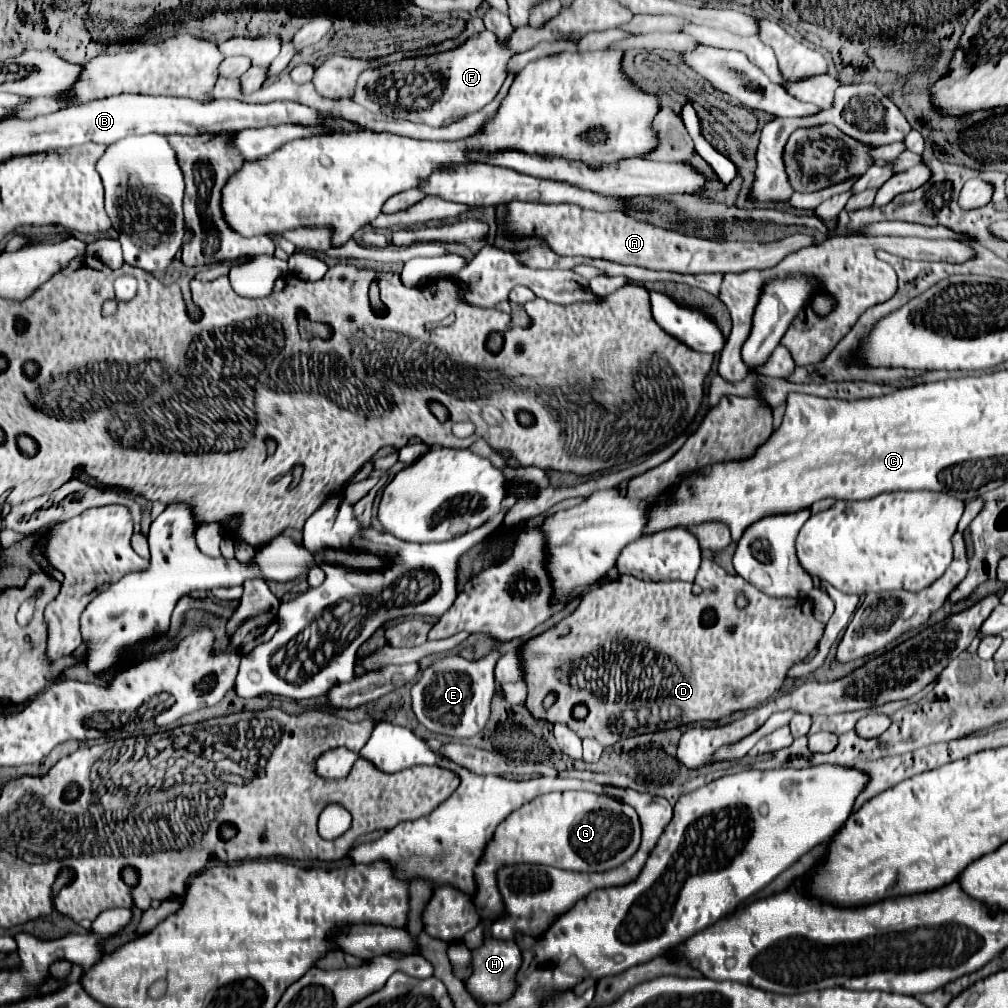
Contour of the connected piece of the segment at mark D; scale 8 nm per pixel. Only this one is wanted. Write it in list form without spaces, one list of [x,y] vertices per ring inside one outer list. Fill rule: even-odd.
[[[703,559],[701,567],[699,567],[699,573],[697,573],[697,577],[695,577],[693,583],[683,583],[683,581],[647,583],[647,581],[639,581],[639,579],[635,579],[635,577],[621,575],[617,581],[603,583],[603,585],[593,585],[593,587],[583,595],[583,601],[581,601],[581,605],[577,607],[575,613],[571,613],[569,617],[565,617],[565,619],[563,619],[561,623],[557,623],[553,629],[549,629],[549,631],[545,631],[545,633],[541,633],[541,635],[537,635],[537,637],[533,637],[533,639],[527,641],[527,679],[525,679],[527,685],[529,685],[527,707],[529,707],[529,711],[533,713],[533,717],[537,717],[537,719],[547,719],[549,723],[557,723],[557,721],[567,723],[571,729],[577,731],[577,735],[581,735],[581,737],[597,737],[601,745],[613,745],[619,737],[629,735],[629,733],[623,733],[623,727],[619,725],[619,721],[617,721],[617,723],[611,721],[613,711],[609,713],[609,705],[607,705],[607,703],[617,705],[619,715],[621,715],[623,711],[627,711],[627,709],[641,711],[641,709],[655,709],[655,707],[657,707],[657,709],[663,713],[663,715],[659,717],[659,727],[687,725],[687,723],[695,723],[695,721],[719,721],[721,717],[727,717],[727,715],[731,715],[733,711],[745,711],[745,709],[751,709],[751,707],[755,707],[755,705],[767,701],[767,699],[783,685],[783,681],[785,681],[785,677],[787,677],[787,671],[789,671],[795,663],[803,661],[803,659],[817,647],[817,643],[819,643],[819,639],[821,639],[821,635],[823,635],[823,627],[825,627],[823,623],[815,621],[815,617],[813,617],[813,607],[811,607],[809,599],[799,601],[799,599],[775,599],[775,597],[769,597],[769,595],[757,591],[755,587],[751,587],[749,583],[745,583],[743,577],[725,573],[717,563],[713,563],[713,561],[709,561],[709,559]],[[739,593],[745,593],[745,597],[747,597],[745,609],[737,609],[737,605],[735,605],[735,597],[737,597]],[[707,609],[715,611],[715,621],[711,621],[711,623],[703,619],[703,613],[705,613]],[[607,641],[611,641],[611,649],[609,649],[609,647],[603,647]],[[573,657],[583,657],[583,659],[575,659],[575,663],[569,663],[567,667],[563,667],[561,677],[559,677],[559,669],[561,669],[561,665],[565,663],[565,659],[573,659]],[[561,679],[565,679],[565,681],[569,681],[571,685],[577,685],[577,687],[581,687],[581,689],[583,689],[583,685],[585,685],[589,691],[573,689],[569,683],[565,683],[565,681],[561,681]],[[591,691],[593,691],[595,695],[599,695],[601,701],[599,701],[599,699],[591,699]],[[547,693],[555,693],[555,703],[551,705],[551,709],[543,709],[543,707],[541,707],[543,697],[545,697]],[[577,703],[583,703],[583,705],[589,707],[589,715],[587,715],[585,719],[575,719],[575,717],[573,717],[573,707],[575,707]]]

